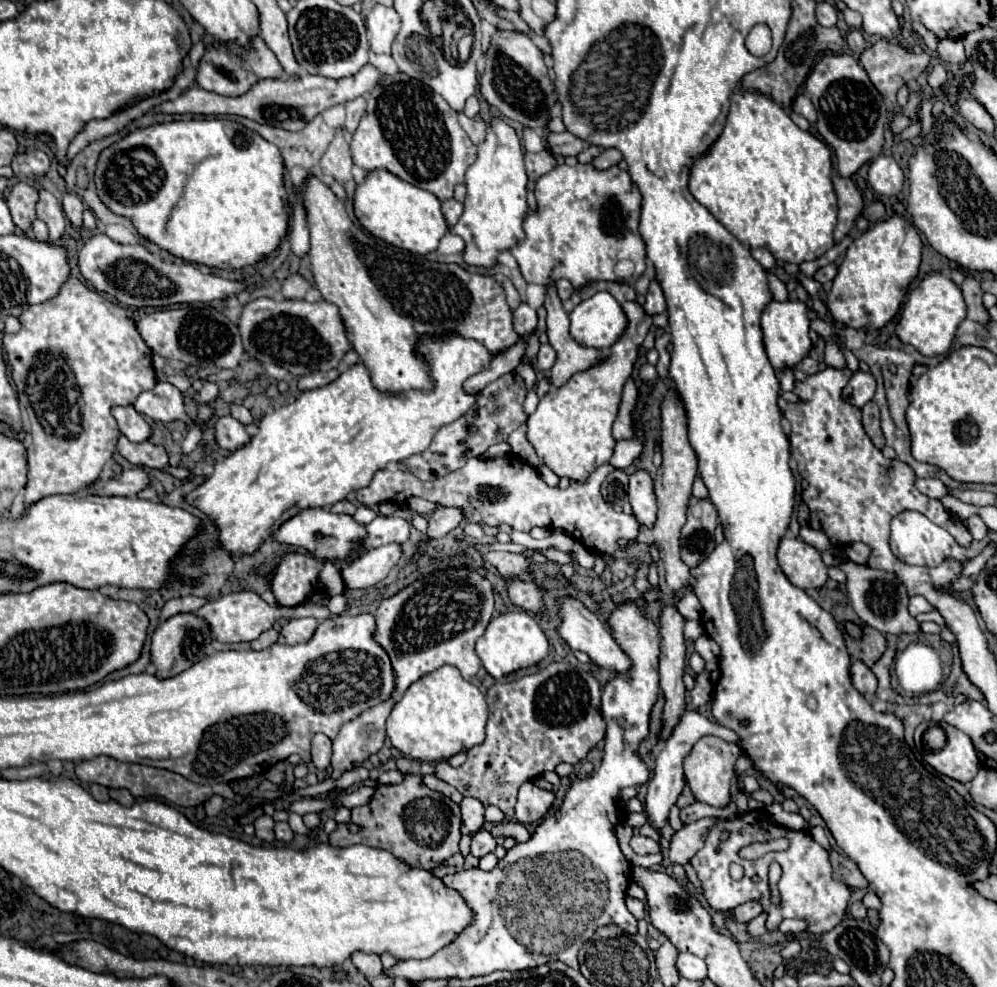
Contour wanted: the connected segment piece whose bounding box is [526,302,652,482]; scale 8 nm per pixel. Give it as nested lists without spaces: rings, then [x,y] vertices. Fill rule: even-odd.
[[[626,302],[622,304],[622,308],[628,316],[628,328],[622,338],[604,354],[604,358],[596,366],[574,374],[566,382],[566,386],[552,388],[540,400],[536,412],[528,416],[528,442],[534,446],[544,464],[560,478],[568,476],[570,480],[582,482],[590,472],[606,464],[614,452],[616,442],[612,438],[612,424],[618,416],[622,386],[632,374],[638,346],[652,326],[652,316],[646,316],[644,308],[638,302]]]

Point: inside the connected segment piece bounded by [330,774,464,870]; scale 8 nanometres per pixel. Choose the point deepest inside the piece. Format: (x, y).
(380, 821)

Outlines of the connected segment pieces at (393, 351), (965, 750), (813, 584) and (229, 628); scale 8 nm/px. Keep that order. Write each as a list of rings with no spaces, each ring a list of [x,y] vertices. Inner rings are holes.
[[[310,174],[304,186],[296,192],[302,196],[306,208],[306,224],[310,230],[310,264],[314,284],[326,302],[332,302],[340,310],[348,340],[358,352],[360,360],[372,374],[372,384],[382,392],[404,392],[404,390],[432,390],[432,378],[428,364],[416,354],[416,338],[424,334],[442,336],[448,332],[474,338],[484,344],[490,352],[506,352],[518,334],[512,326],[512,310],[508,308],[504,288],[490,276],[472,274],[458,264],[430,262],[424,256],[410,254],[396,246],[388,246],[384,240],[372,236],[364,228],[354,226],[344,210],[344,202],[314,174]]]
[[[940,722],[938,726],[946,734],[946,744],[940,750],[924,752],[924,760],[940,774],[946,774],[962,784],[968,784],[980,768],[980,760],[972,746],[972,740],[964,732],[946,722]]]
[[[782,538],[778,564],[786,578],[802,590],[822,588],[828,580],[828,568],[820,552],[800,538]]]
[[[230,592],[226,596],[220,596],[220,598],[204,604],[196,614],[210,624],[212,634],[216,636],[216,640],[232,644],[232,642],[252,642],[252,640],[256,640],[262,632],[270,630],[274,626],[274,622],[278,622],[282,618],[292,620],[292,618],[302,618],[302,616],[314,616],[318,622],[322,622],[330,616],[330,610],[326,606],[320,606],[320,604],[300,604],[300,606],[294,606],[294,608],[270,606],[254,592]]]

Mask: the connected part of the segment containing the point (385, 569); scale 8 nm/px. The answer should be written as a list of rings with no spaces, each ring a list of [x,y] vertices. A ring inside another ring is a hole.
[[[386,544],[386,546],[372,548],[358,562],[354,562],[346,570],[342,570],[344,584],[350,590],[376,586],[398,564],[400,556],[402,556],[402,546],[400,544]]]

